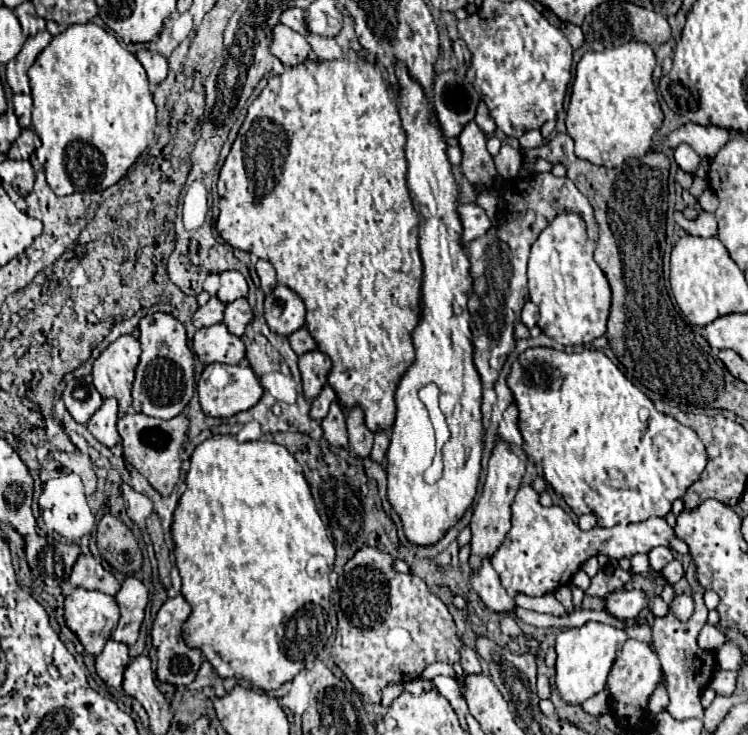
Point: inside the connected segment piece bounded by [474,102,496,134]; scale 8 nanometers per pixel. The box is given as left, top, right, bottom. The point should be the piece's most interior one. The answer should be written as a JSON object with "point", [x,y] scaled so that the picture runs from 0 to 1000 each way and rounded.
{"point":[646,162]}

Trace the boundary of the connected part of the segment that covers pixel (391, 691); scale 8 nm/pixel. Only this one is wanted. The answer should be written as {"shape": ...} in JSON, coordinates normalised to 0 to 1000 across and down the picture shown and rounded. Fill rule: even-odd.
{"shape":[[[519,931],[511,939],[511,961],[521,961],[540,941],[540,931]]]}

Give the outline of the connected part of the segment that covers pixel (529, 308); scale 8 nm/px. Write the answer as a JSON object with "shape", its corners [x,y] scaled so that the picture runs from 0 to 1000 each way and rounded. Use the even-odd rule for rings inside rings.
{"shape":[[[706,408],[706,411],[701,414],[701,419],[698,419],[698,438],[701,438],[706,446],[714,446],[714,444],[719,441],[719,433],[722,433],[722,427],[719,427],[717,414]]]}

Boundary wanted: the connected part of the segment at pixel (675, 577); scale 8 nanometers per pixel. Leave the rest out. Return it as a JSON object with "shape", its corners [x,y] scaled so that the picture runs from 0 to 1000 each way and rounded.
{"shape":[[[898,762],[893,770],[888,770],[885,781],[888,781],[888,786],[890,786],[890,792],[893,792],[893,795],[904,795],[904,792],[906,792],[906,789],[914,784],[912,765],[906,765],[906,762]]]}

